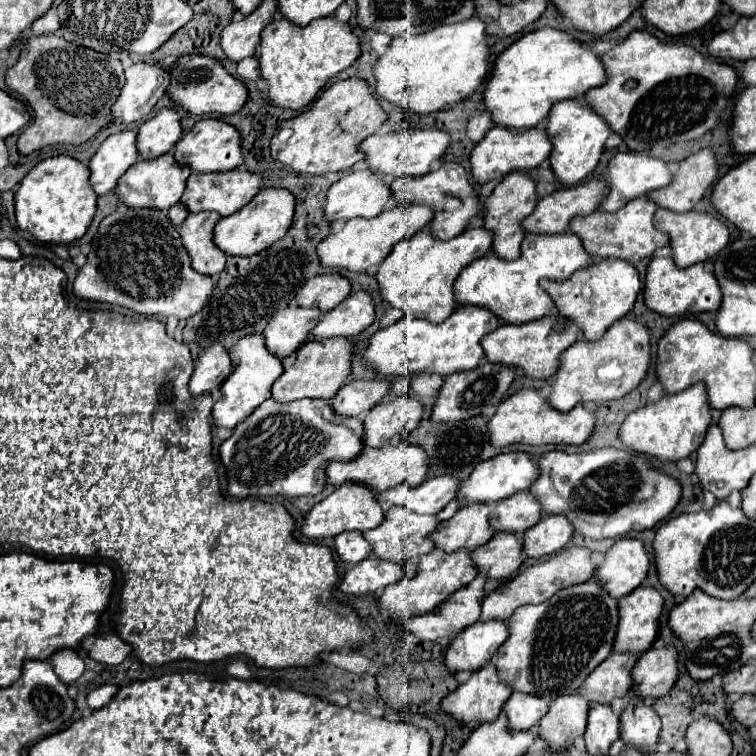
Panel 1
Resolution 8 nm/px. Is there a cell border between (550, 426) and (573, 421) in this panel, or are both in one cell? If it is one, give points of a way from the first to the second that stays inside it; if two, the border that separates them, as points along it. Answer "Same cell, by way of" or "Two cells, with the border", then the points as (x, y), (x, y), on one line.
Same cell, by way of (560, 420)

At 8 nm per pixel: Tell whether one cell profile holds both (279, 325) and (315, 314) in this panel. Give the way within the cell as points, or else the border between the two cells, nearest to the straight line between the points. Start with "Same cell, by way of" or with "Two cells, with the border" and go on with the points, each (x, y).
Same cell, by way of (296, 317)

